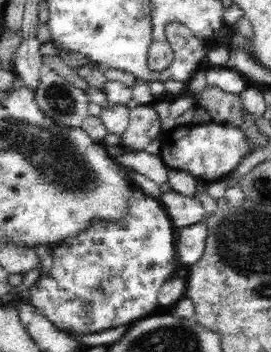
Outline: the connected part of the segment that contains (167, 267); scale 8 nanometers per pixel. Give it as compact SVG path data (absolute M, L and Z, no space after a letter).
M142 190L128 194L123 217L113 221L94 217L83 229L52 246L54 268L48 276L42 273L28 288L29 302L60 330L68 329L78 334L94 334L122 324L130 325L141 317L156 313L160 305L157 301L159 288L181 269L172 225L166 208L144 206Z

